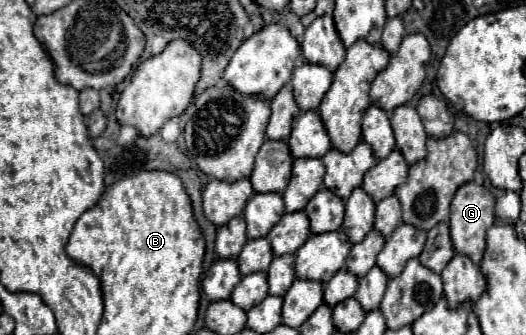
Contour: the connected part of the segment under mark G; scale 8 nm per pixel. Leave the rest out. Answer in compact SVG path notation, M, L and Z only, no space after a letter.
M475 182L459 186L451 202L451 240L453 248L459 254L467 254L473 262L481 262L485 250L485 230L495 222L495 198L493 194Z

